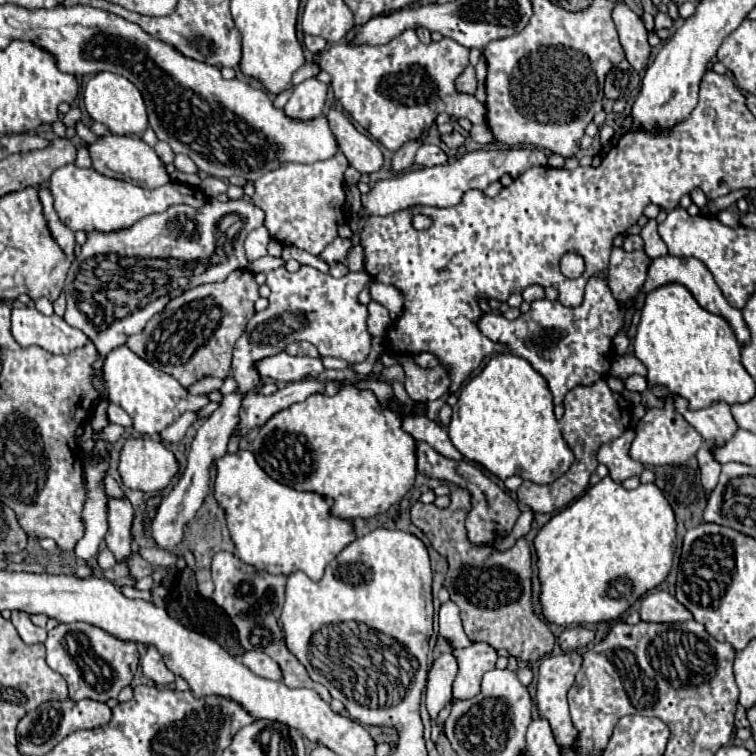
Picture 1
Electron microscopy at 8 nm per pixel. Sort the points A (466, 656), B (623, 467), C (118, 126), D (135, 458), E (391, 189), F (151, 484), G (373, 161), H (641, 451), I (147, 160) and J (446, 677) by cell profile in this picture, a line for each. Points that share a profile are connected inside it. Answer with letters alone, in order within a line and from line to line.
A
B
C
D F
E
G
H
I
J

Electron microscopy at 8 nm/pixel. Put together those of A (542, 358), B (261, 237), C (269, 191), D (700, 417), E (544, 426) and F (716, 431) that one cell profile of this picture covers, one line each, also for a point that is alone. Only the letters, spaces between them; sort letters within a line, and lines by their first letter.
A
B
C
D F
E

